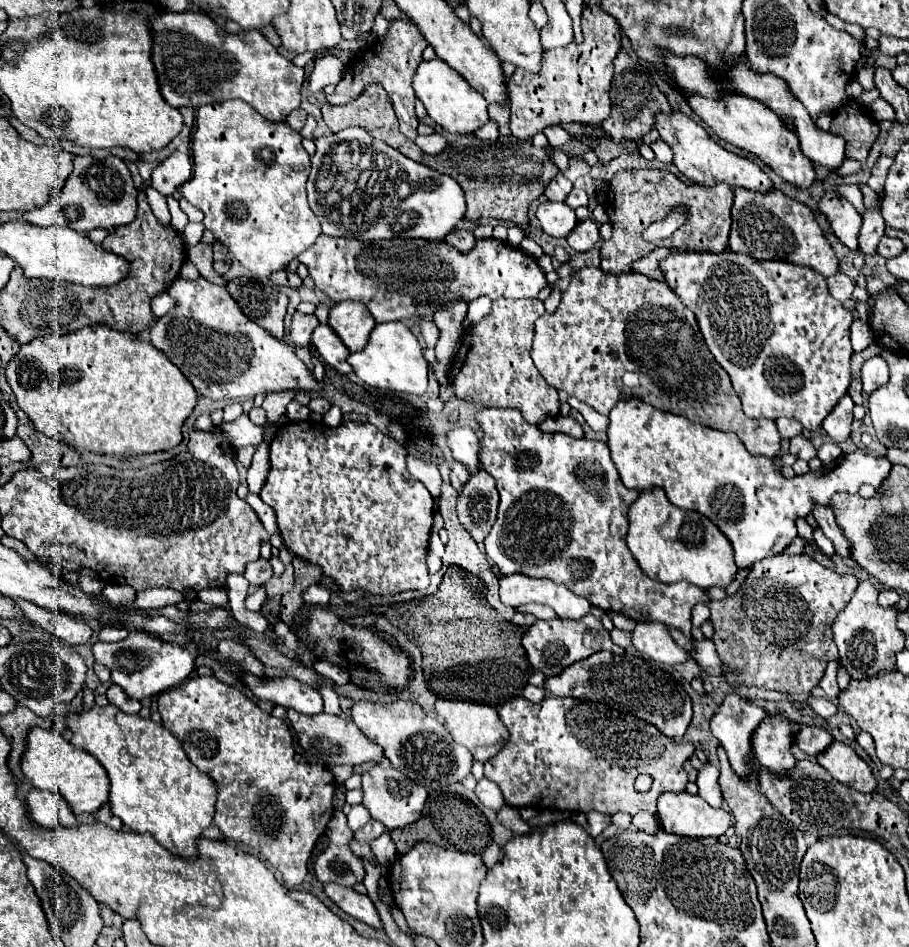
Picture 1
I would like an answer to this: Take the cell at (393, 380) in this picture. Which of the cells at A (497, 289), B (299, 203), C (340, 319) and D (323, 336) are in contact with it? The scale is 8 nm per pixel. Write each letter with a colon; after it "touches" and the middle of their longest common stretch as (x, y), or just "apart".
A: touches (391, 320)
B: apart
C: touches (368, 341)
D: touches (349, 363)

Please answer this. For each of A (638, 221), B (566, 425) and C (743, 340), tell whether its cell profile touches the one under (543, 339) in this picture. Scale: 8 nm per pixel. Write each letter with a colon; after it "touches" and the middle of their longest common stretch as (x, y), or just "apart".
A: touches (613, 273)
B: apart
C: touches (714, 356)

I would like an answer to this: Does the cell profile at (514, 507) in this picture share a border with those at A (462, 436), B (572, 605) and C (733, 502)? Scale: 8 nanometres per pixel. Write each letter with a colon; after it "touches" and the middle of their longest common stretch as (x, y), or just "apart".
A: touches (479, 457)
B: touches (552, 581)
C: touches (618, 471)

